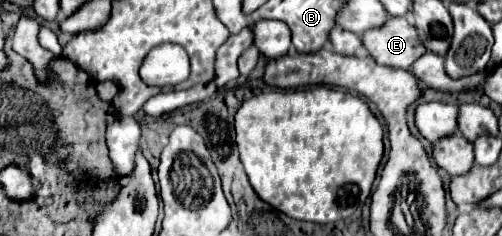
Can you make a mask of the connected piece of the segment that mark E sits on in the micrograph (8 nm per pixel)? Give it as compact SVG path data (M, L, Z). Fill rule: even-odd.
M396 16L388 18L384 28L368 30L362 36L362 42L376 62L404 70L408 70L426 52L410 20Z

